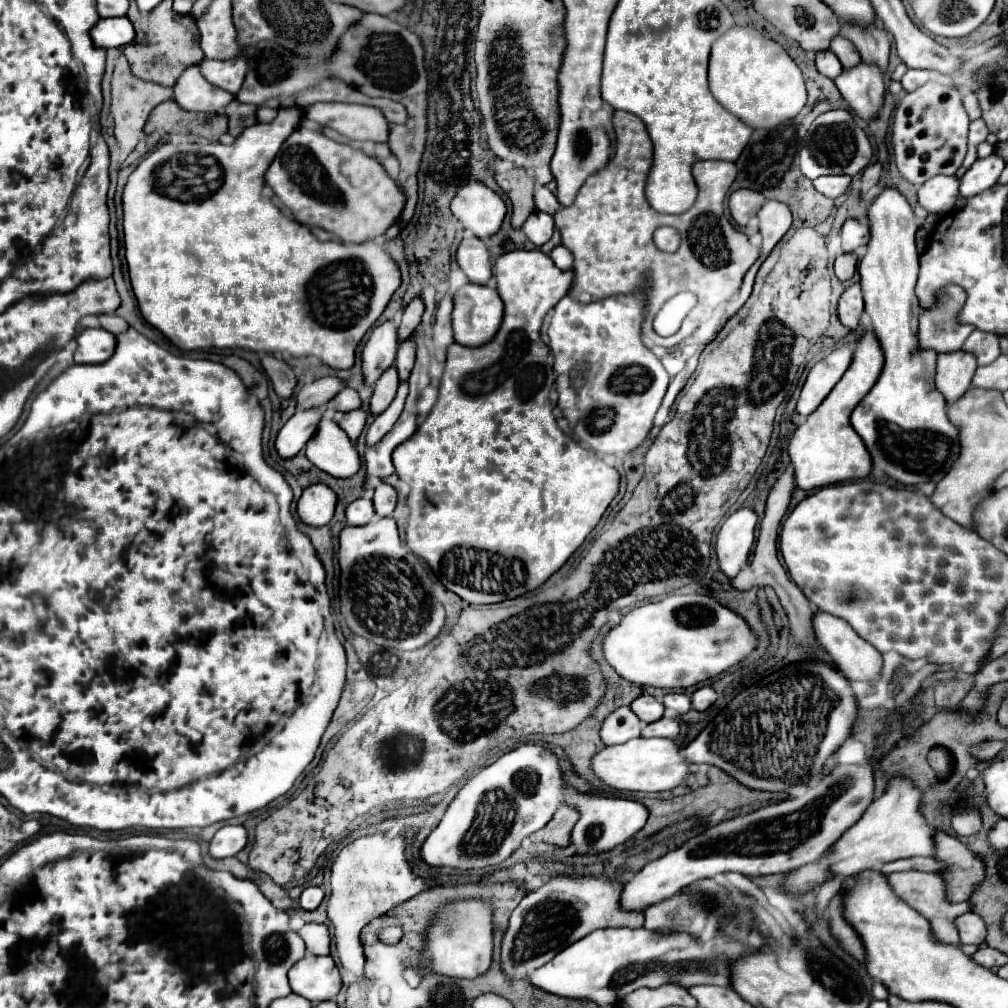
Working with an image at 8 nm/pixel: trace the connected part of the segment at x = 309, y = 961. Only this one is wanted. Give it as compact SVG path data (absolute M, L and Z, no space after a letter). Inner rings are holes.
M305 954L289 970L291 990L309 1002L333 1000L341 990L341 976L331 956Z

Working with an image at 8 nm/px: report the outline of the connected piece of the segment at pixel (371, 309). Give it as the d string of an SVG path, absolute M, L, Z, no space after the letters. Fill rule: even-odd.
M281 108L281 110L279 110L279 116L277 116L271 124L253 124L253 126L245 128L245 130L243 130L243 134L241 134L233 144L229 144L229 146L225 146L225 144L221 144L221 142L207 142L207 144L199 144L199 142L181 142L181 144L165 142L165 144L157 146L151 154L147 154L147 156L139 162L139 166L133 170L133 174L129 176L129 180L127 180L127 184L125 184L125 190L123 190L123 232L125 232L125 248L127 248L127 266L129 266L131 288L133 288L135 296L137 296L139 310L141 310L143 318L145 318L151 326L155 326L159 332L163 332L163 334L165 334L165 336L167 336L167 338L169 338L177 348L181 348L181 350L203 350L203 348L245 348L245 350L253 350L253 352L269 352L269 354L281 352L281 354L291 354L291 356L295 356L295 358L299 358L299 356L317 356L317 358L321 358L321 360L323 360L327 366L331 366L331 368L351 368L351 366L353 366L353 362L355 362L355 350L357 350L357 344L361 342L361 338L365 336L365 332L367 332L367 330L377 322L377 318L383 314L383 310L385 310L387 302L391 300L393 292L399 288L399 284L401 284L399 268L397 268L397 264L391 260L391 256L389 256L387 252L383 252L379 246L375 246L375 244L371 244L371 242L365 242L365 244L321 242L321 240L317 240L317 238L311 234L311 230L309 230L307 226L301 226L301 224L297 224L295 220L289 220L289 218L285 218L285 216L281 214L281 212L285 212L286 206L281 202L281 198L279 198L275 192L273 192L273 202L261 194L261 188L263 188L263 176L265 181L265 174L267 174L269 164L273 162L275 154L279 152L279 148L281 148L281 144L287 140L287 136L289 136L297 126L299 126L299 120L301 120L301 110L297 110L297 108Z

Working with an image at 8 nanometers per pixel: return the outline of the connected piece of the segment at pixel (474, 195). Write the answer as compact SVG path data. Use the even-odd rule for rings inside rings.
M481 182L465 184L451 202L451 212L459 218L465 230L485 240L493 236L505 218L505 202Z

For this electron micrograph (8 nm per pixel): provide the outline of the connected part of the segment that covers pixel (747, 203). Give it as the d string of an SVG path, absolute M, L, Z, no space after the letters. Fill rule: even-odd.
M741 188L729 196L729 212L731 212L733 220L737 222L737 226L745 226L749 222L749 218L759 212L763 202L765 202L765 198L761 194L757 194L755 190Z

